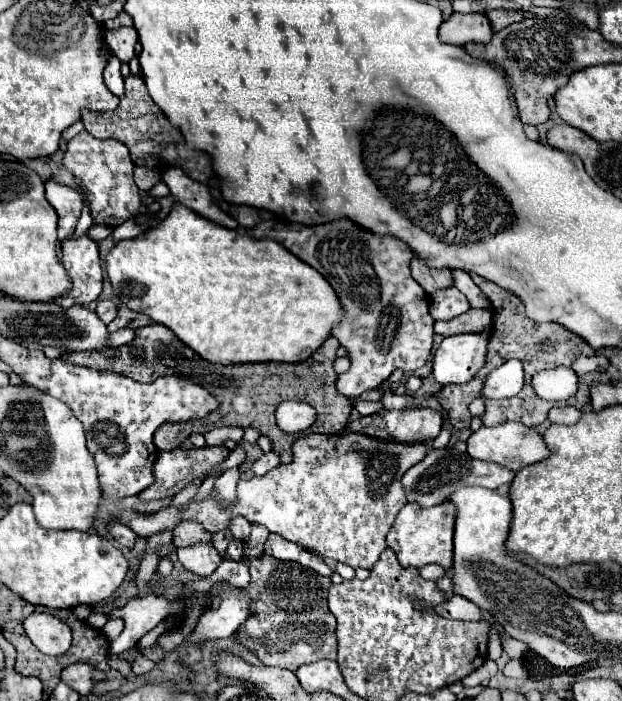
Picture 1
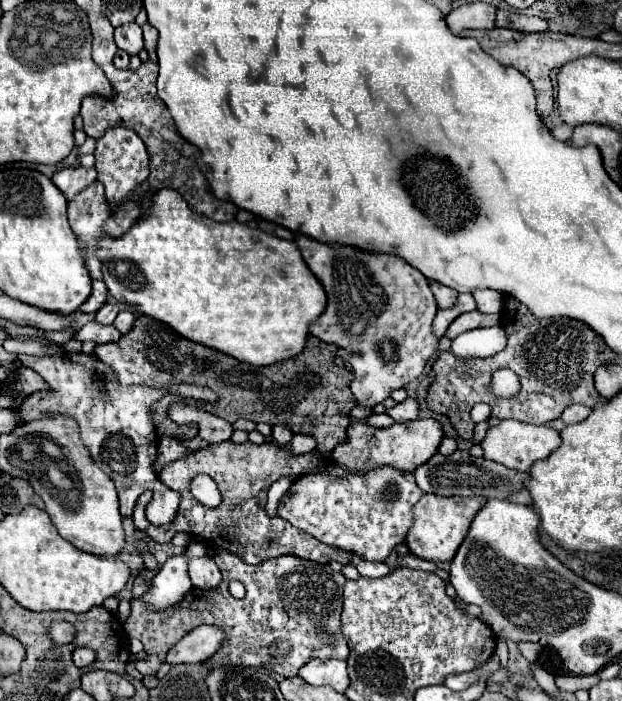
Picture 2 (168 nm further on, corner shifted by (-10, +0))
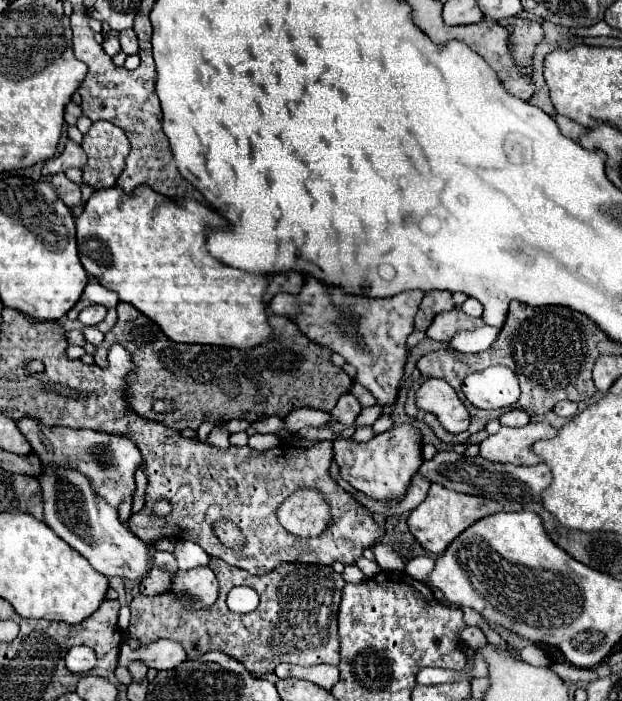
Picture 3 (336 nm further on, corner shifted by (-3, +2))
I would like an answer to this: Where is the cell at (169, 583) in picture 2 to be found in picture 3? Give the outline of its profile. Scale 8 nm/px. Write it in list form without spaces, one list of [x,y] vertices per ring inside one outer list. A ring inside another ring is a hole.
[[[177,541],[173,555],[175,555],[175,561],[177,561],[177,571],[171,573],[173,581],[175,581],[175,575],[179,571],[189,571],[191,567],[199,567],[199,565],[209,563],[209,555],[193,541]]]

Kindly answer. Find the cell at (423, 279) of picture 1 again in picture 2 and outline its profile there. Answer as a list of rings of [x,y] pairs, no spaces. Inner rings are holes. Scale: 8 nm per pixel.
[[[430,281],[430,289],[434,293],[434,299],[436,299],[438,309],[450,309],[450,307],[454,307],[456,297],[458,297],[458,293],[454,289],[444,287],[440,283],[434,283],[434,281]]]

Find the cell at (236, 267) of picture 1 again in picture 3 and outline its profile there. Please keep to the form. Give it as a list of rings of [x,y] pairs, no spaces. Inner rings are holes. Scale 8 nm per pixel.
[[[111,187],[111,189],[99,189],[93,193],[93,197],[87,201],[85,211],[75,219],[77,225],[77,247],[79,247],[79,259],[85,267],[85,271],[89,275],[93,275],[105,289],[111,289],[119,295],[119,301],[133,305],[135,309],[139,309],[143,315],[151,317],[151,321],[155,321],[163,333],[167,333],[167,337],[171,337],[177,343],[207,343],[207,345],[221,345],[221,347],[237,347],[237,349],[253,349],[255,345],[263,345],[263,341],[271,339],[271,325],[267,319],[267,303],[263,301],[263,295],[269,287],[271,277],[269,275],[251,275],[245,273],[241,269],[233,269],[229,265],[223,265],[221,261],[217,261],[215,257],[211,257],[211,253],[207,251],[207,229],[227,229],[229,223],[227,219],[223,219],[221,215],[217,215],[213,209],[203,207],[201,203],[189,198],[173,199],[163,197],[159,193],[155,193],[151,187],[141,187],[139,191],[135,191],[133,195],[123,193],[119,187]]]

